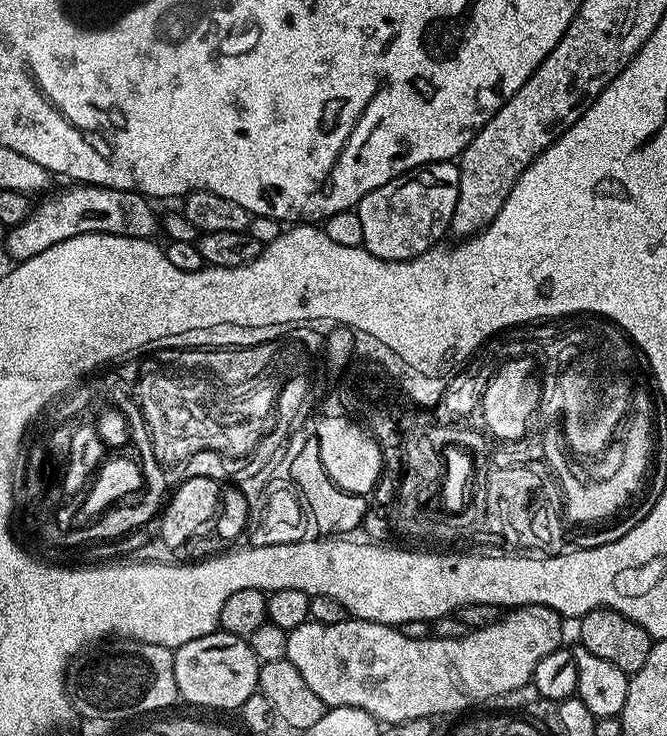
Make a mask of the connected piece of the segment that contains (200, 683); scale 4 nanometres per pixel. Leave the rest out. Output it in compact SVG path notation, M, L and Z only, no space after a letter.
M217 630L175 649L174 682L181 701L197 704L200 708L238 710L250 694L258 691L260 666L245 637Z

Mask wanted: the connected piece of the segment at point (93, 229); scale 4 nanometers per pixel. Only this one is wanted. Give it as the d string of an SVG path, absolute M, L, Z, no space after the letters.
M77 183L68 186L65 192L57 196L49 195L40 205L33 207L29 216L17 228L7 229L4 244L13 256L13 261L29 260L66 238L78 234L110 234L146 240L155 237L158 232L158 214L152 209L153 201L140 192L123 192L113 188L98 188L94 184Z

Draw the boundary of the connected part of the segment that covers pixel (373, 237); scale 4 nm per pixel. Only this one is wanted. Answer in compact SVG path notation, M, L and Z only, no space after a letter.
M439 160L433 164L424 164L421 168L410 170L390 182L386 186L378 186L378 190L370 190L361 198L354 211L362 218L363 248L383 260L412 260L421 256L426 250L437 247L449 231L450 225L457 215L458 194L460 193L460 165L452 160Z

